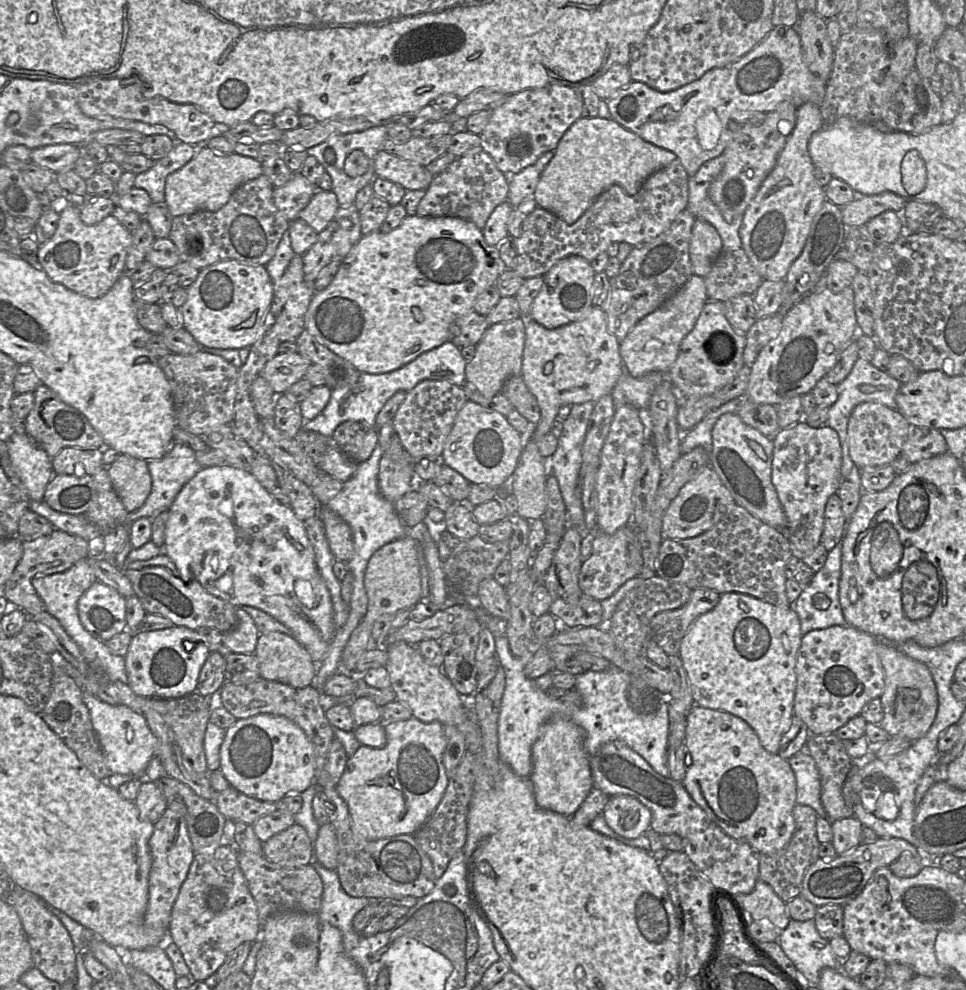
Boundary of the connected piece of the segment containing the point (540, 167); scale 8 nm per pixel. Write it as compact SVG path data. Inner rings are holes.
M554 151L545 152L534 164L508 178L509 191L506 201L513 208L519 206L526 198L534 196L541 175L554 154Z

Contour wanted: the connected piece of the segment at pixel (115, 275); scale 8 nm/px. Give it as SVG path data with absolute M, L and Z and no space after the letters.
M66 199L52 202L52 209L59 214L59 220L53 236L39 247L37 257L42 269L53 282L82 296L98 298L104 295L126 272L131 232L112 215L95 225L86 225L79 218L74 205Z

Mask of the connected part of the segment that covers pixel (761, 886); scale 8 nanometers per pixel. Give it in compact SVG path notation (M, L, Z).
M760 879L752 892L734 896L743 910L749 912L755 921L768 918L777 928L783 930L791 920L786 902L775 893L769 884Z

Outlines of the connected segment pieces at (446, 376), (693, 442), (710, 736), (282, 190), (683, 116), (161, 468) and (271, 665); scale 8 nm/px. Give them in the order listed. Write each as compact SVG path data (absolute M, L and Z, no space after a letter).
M450 340L442 345L420 354L404 366L386 373L361 373L357 382L340 388L332 389L331 396L320 414L310 421L305 421L303 429L315 431L331 437L336 427L347 420L366 423L375 428L376 417L389 398L398 391L408 392L419 382L431 380L446 380L463 387L465 384L465 367L467 361L462 357L460 349Z
M740 398L732 399L710 411L691 430L683 433L680 441L680 453L685 454L697 447L704 448L709 454L712 449L712 429L720 416L736 413Z
M693 705L686 716L684 746L690 756L682 781L691 798L729 836L748 843L760 854L783 849L795 830L796 781L789 761L765 750L756 732L743 719L728 712Z
M299 171L281 187L274 187L273 199L276 207L290 222L298 218L299 212L308 204L311 197L317 191L317 186L307 180Z
M777 26L752 51L722 68L707 71L700 79L676 90L660 92L643 82L632 80L614 97L606 100L611 118L643 140L673 152L691 177L707 161L722 155L733 138L731 123L744 124L754 113L772 112L781 102L791 102L795 108L811 102L819 107L826 95L827 81L813 74L805 62L799 34L793 27Z
M173 442L161 459L147 461L152 478L151 491L140 508L128 512L128 525L140 517L152 518L168 511L182 487L201 469L195 453L187 445Z
M278 632L260 633L255 652L262 678L294 688L311 685L317 665L293 636Z

